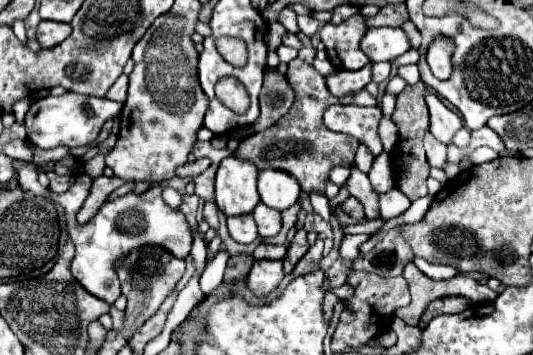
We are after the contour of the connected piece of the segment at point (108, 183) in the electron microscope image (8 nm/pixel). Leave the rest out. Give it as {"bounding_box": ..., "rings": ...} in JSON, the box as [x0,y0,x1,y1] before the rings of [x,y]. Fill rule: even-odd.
{"bounding_box":[77,175,125,223],"rings":[[[103,175],[103,177],[93,179],[91,193],[89,193],[83,209],[79,211],[77,221],[79,221],[79,223],[87,223],[87,221],[97,213],[97,209],[107,201],[107,197],[109,197],[115,189],[119,189],[121,185],[125,185],[125,181],[119,179],[119,177],[105,177],[105,175]]]}

